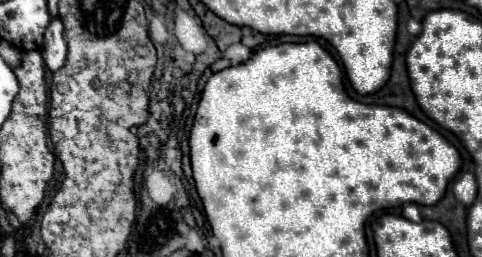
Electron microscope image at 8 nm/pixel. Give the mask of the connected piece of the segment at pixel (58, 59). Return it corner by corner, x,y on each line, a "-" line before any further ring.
52,18
50,20
50,26
44,34
44,44
42,44
42,58
44,58
44,64
56,72
58,68
64,66
66,62
66,52
68,52
68,46
66,46
66,40
64,40
64,24
60,18

